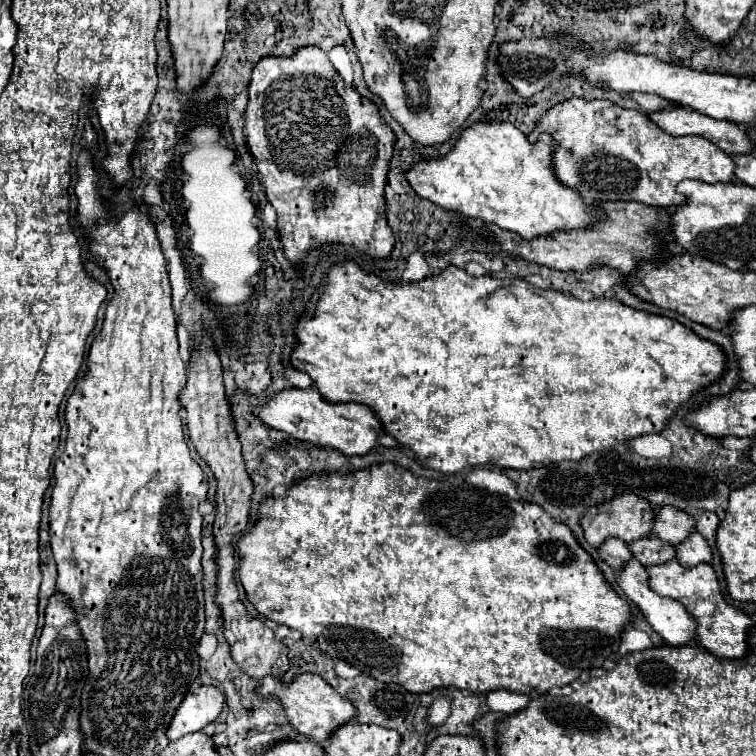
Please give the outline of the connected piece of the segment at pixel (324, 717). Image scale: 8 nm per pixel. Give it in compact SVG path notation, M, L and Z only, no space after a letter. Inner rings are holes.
M298 674L292 682L266 676L256 686L256 694L260 698L278 698L284 704L286 718L292 724L292 728L314 742L324 742L332 736L336 728L346 724L346 720L354 718L354 708L350 706L350 702L346 702L346 698L334 692L334 688L328 682L324 682L318 674Z

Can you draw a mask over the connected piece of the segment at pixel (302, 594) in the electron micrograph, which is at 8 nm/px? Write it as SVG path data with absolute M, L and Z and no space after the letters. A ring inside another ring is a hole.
M392 462L372 464L370 468L348 472L346 476L338 472L320 472L294 482L284 498L264 498L260 502L258 522L238 540L238 554L242 554L240 580L246 598L262 616L298 630L302 638L310 642L318 640L322 652L356 666L364 674L370 672L372 678L382 682L388 682L388 666L398 666L398 684L416 694L452 684L460 690L478 694L500 688L520 694L530 694L532 690L546 692L554 686L562 688L580 680L580 676L588 674L592 668L600 668L602 662L612 660L618 652L620 632L630 624L626 600L622 600L604 580L602 572L596 568L590 554L582 550L570 528L554 520L550 522L550 516L540 506L526 500L512 500L504 494L492 494L470 484L450 484L414 476L410 470ZM376 638L386 644L376 644Z

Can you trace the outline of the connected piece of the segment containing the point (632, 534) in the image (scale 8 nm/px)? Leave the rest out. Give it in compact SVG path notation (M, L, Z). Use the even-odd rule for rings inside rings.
M622 494L618 498L612 498L608 502L602 502L598 506L588 508L582 514L580 526L584 530L584 538L588 540L588 544L596 548L610 536L620 538L624 542L632 542L632 540L648 536L650 528L652 528L652 518L654 518L654 512L652 512L648 500L644 500L644 498L636 496L636 494Z

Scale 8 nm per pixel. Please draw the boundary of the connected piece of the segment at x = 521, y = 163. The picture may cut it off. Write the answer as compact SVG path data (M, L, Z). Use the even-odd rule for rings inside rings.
M478 122L462 132L460 140L444 158L414 162L406 172L406 180L420 198L426 198L452 212L482 218L484 222L512 230L526 240L550 234L554 230L572 230L584 226L590 228L592 222L602 218L602 212L582 202L574 190L562 186L554 178L554 170L550 168L550 154L554 154L554 140L548 134L540 134L536 142L528 142L526 136L510 122Z

